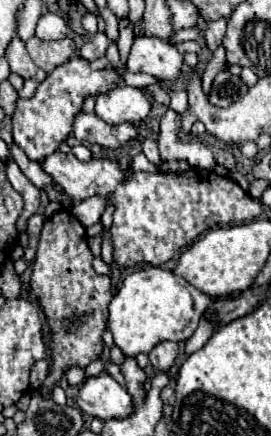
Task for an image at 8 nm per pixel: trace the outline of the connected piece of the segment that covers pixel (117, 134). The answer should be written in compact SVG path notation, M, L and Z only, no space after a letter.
M78 113L74 119L72 133L80 143L86 143L86 145L98 143L108 149L120 149L122 145L136 139L136 135L138 135L138 131L132 123L108 125L108 123L100 121L100 117L96 117L94 113Z

